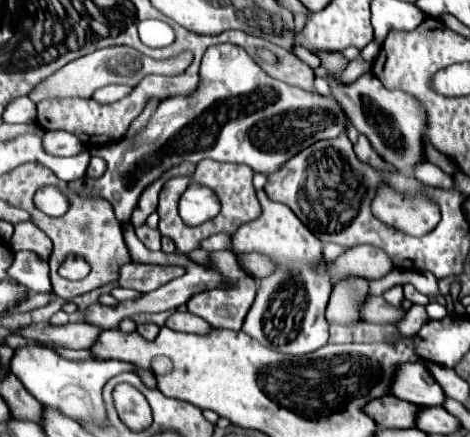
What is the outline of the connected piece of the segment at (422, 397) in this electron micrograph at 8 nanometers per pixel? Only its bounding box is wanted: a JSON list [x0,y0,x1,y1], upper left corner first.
[391,363,445,407]

